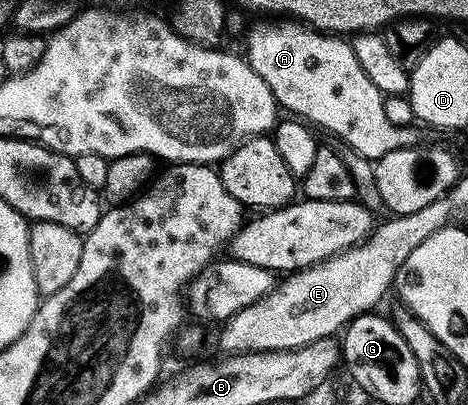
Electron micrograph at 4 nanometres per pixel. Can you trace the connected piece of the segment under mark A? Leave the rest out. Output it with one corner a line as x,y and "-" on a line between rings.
289,16
262,21
266,22
256,23
247,32
244,57
252,72
256,72
256,76
260,76
264,84
268,84
272,96
283,111
291,110
294,113
291,115
305,120
311,127
335,134
337,141
346,143
360,156
371,160
380,159
401,146
419,145
417,125
397,126
387,119
384,96
376,88
376,84
368,80
364,68
360,68
360,60
356,60
353,45
345,37
315,30
313,26
307,26

